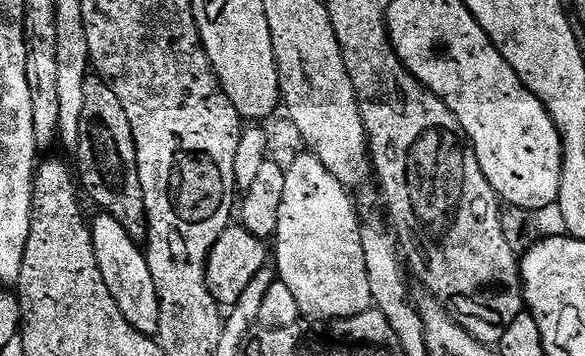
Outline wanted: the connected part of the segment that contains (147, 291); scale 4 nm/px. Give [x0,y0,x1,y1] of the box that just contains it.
[89,213,157,336]

